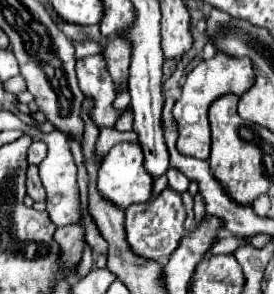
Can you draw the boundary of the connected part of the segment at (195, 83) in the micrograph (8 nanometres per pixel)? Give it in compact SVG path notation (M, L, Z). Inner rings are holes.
M218 52L210 60L202 60L194 70L188 72L186 84L182 86L182 96L174 104L174 118L178 122L178 150L186 156L208 160L210 156L210 126L208 126L208 106L222 94L232 92L242 96L256 82L254 66L250 58L236 58L224 52Z

